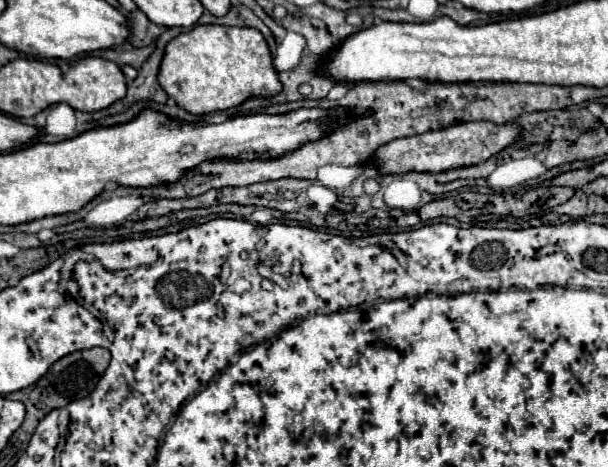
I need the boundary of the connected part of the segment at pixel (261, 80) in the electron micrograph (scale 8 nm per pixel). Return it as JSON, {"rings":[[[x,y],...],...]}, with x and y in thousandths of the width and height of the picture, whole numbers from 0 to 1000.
{"rings":[[[326,51],[313,69],[289,77],[273,99],[260,176],[296,231],[319,248],[375,236],[418,206],[447,210],[464,197],[464,176],[457,171],[434,77],[418,60],[378,60],[359,51]]]}

